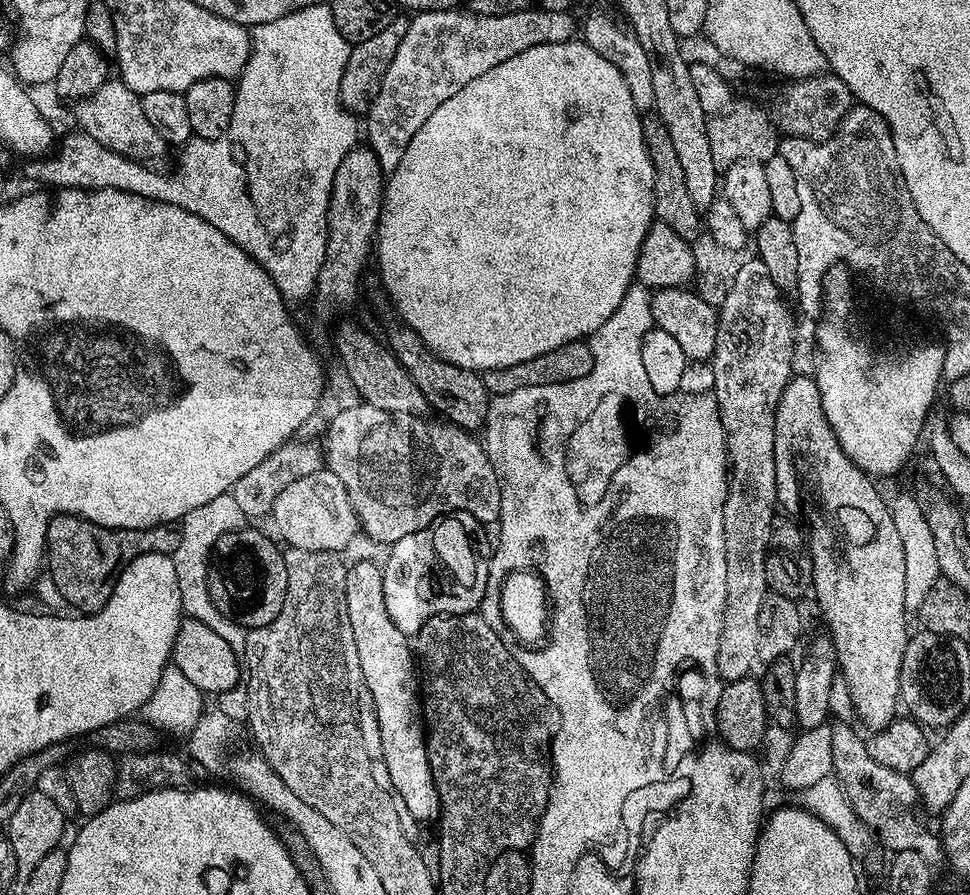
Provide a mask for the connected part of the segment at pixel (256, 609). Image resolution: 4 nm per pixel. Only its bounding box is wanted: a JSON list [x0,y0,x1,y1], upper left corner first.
[208,526,286,630]

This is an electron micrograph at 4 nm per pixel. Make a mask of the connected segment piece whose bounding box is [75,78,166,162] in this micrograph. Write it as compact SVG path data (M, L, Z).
M109 78L93 96L75 105L79 131L90 134L94 142L114 150L131 160L156 162L166 151L164 139L150 126L142 110L141 96L130 90L119 78Z

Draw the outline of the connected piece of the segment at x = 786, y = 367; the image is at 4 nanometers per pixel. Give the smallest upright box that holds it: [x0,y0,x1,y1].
[712,258,796,682]

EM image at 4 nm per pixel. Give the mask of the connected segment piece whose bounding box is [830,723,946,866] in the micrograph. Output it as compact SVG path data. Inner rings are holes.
M848 724L831 725L832 775L842 786L846 798L858 818L872 831L873 837L889 848L889 853L913 852L922 854L933 866L945 859L946 853L939 835L936 836L924 825L920 817L920 795L907 772L895 772L870 758L865 737L860 737ZM920 811L920 812L919 812Z

